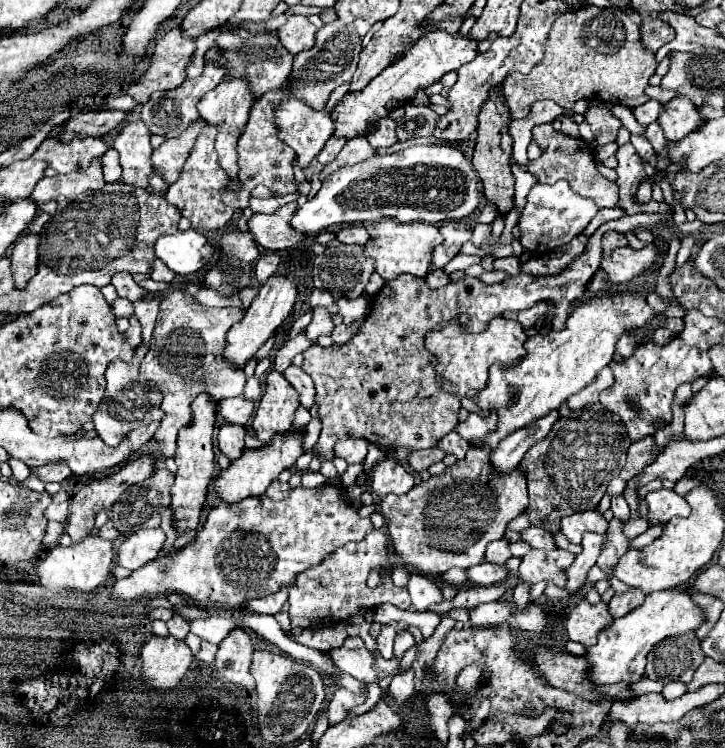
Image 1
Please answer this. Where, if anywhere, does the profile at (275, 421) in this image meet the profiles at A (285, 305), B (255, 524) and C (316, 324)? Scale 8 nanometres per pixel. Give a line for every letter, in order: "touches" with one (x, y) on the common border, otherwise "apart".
A: apart
B: apart
C: apart

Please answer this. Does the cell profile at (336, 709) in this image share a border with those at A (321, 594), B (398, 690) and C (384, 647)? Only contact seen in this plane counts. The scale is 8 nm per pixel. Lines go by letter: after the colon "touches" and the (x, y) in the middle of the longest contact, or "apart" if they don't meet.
A: apart
B: apart
C: apart

